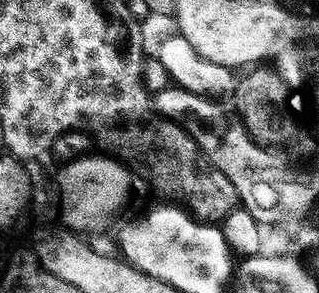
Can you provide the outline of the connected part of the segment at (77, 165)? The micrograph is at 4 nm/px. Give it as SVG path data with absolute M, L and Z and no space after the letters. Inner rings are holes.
M87 155L69 162L58 181L62 188L61 224L79 235L90 235L86 233L108 224L130 197L131 170L113 156L94 156Z

